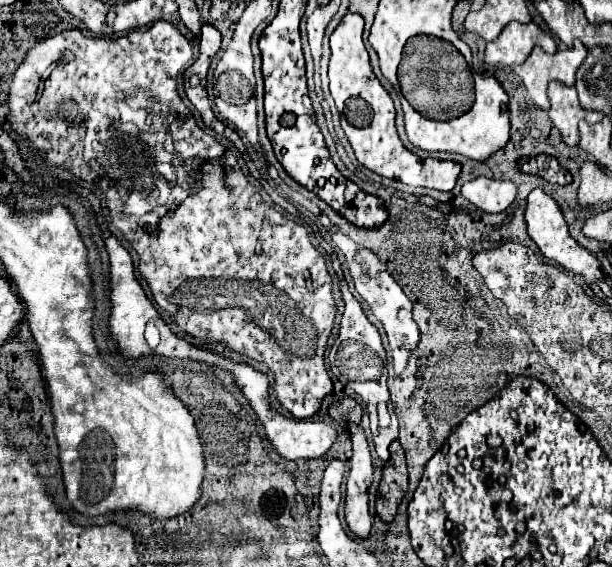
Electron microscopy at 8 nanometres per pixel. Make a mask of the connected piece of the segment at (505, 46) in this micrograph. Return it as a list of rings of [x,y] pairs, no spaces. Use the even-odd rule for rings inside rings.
[[[535,22],[507,24],[505,32],[501,32],[497,40],[487,44],[485,62],[493,66],[523,64],[523,60],[531,54],[533,46],[541,46],[549,54],[557,50],[555,40],[549,34],[545,34]]]

